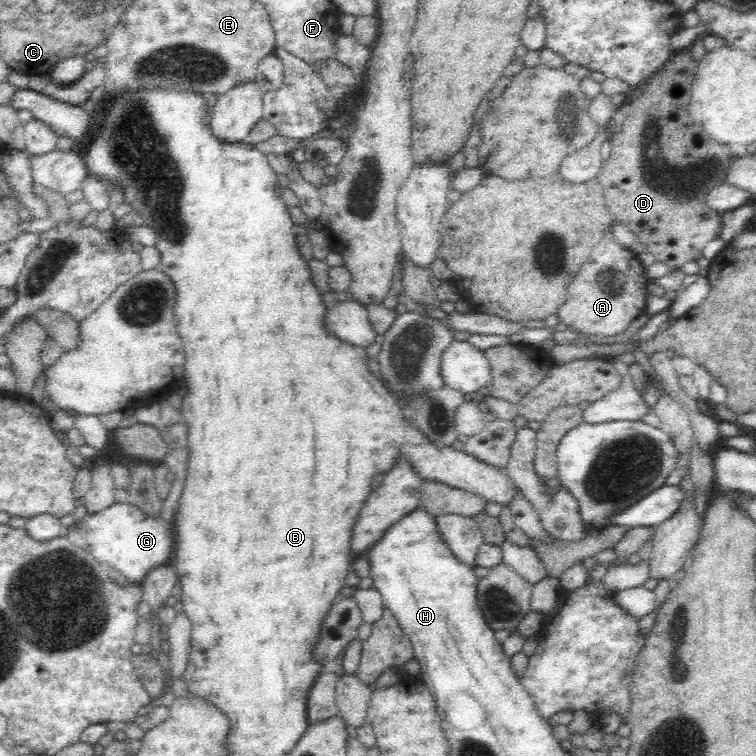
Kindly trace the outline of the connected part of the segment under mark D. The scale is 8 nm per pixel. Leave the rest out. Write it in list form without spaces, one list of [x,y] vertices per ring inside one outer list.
[[[682,50],[640,86],[640,94],[634,96],[634,111],[621,124],[620,131],[609,138],[609,158],[603,161],[596,178],[602,187],[604,206],[612,224],[626,225],[644,245],[642,251],[650,253],[655,261],[663,262],[673,270],[695,260],[707,242],[719,238],[722,216],[705,203],[705,196],[714,187],[726,183],[730,158],[734,158],[727,145],[710,138],[690,117],[691,86],[697,67],[691,51]]]

